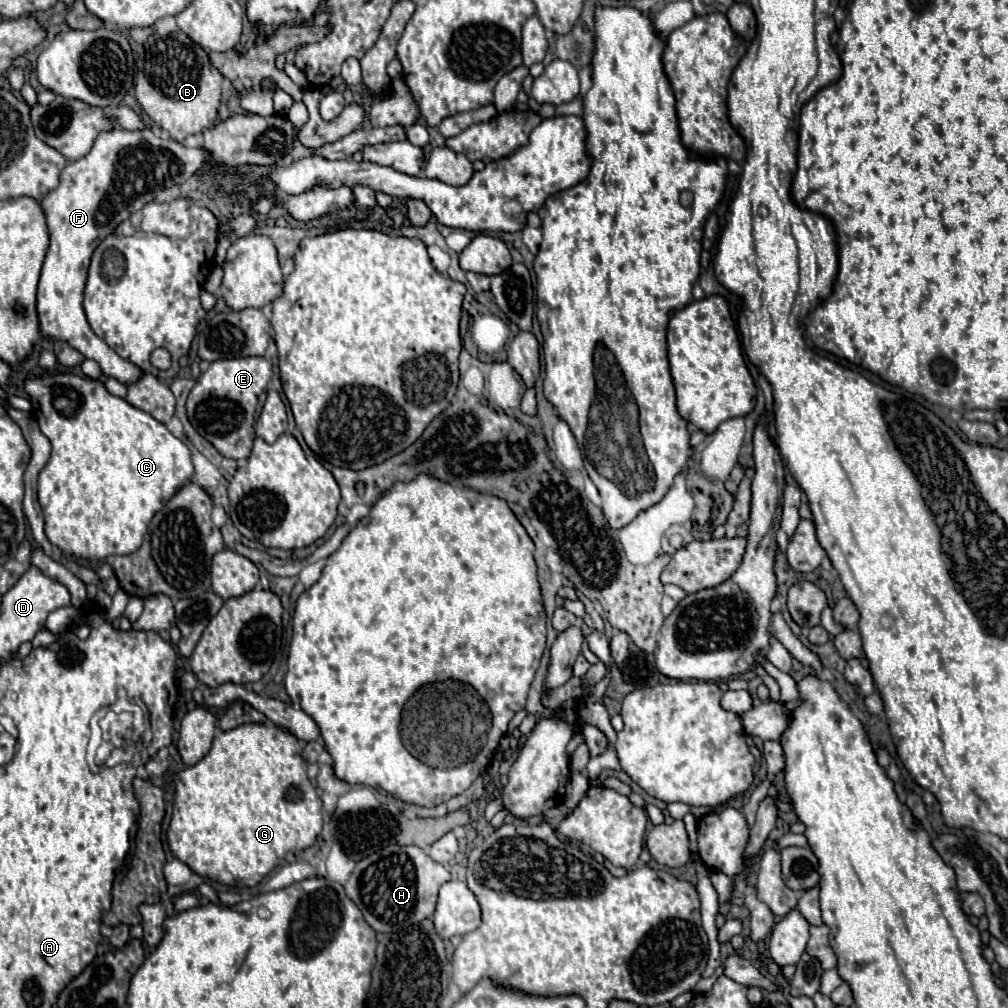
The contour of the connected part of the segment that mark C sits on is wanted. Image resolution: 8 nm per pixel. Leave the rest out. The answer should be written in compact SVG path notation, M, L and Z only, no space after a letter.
M57 373L57 375L45 377L45 379L29 381L27 383L27 393L31 397L33 415L37 417L39 429L51 441L51 457L45 463L45 467L41 469L39 481L37 481L37 485L39 485L39 503L41 503L43 517L45 517L45 535L47 535L47 539L53 545L57 545L61 551L65 551L65 553L69 553L69 555L73 555L77 559L91 561L91 563L97 563L97 561L105 559L107 555L129 555L129 553L137 551L141 541L143 541L143 535L147 531L147 525L153 519L153 515L171 499L171 495L181 485L185 485L185 481L189 481L193 477L193 463L191 463L191 457L189 457L187 443L173 437L171 431L163 423L153 419L147 411L141 411L141 409L129 405L125 399L111 395L101 379L79 377L79 375L73 375L73 373Z

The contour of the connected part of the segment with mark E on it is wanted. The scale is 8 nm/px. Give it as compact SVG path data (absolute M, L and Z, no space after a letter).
M265 357L219 359L209 365L197 379L187 397L187 417L191 425L223 455L231 459L247 459L255 439L255 419L261 407L261 395L267 391L273 369Z

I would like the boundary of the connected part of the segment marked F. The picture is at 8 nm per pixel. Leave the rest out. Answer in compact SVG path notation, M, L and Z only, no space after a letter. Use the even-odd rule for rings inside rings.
M113 127L111 131L97 135L85 157L67 163L61 171L59 187L41 199L49 227L49 249L37 291L41 331L51 339L67 341L87 359L95 359L107 377L115 377L121 383L131 385L143 373L133 363L121 359L89 327L83 311L83 291L92 254L119 223L129 219L131 213L143 209L163 189L181 185L197 169L201 169L205 157L205 149L187 149L181 143L159 139L147 127L135 131ZM75 177L79 177L79 181L75 181ZM83 177L99 177L99 185L91 185L91 181L83 181Z

